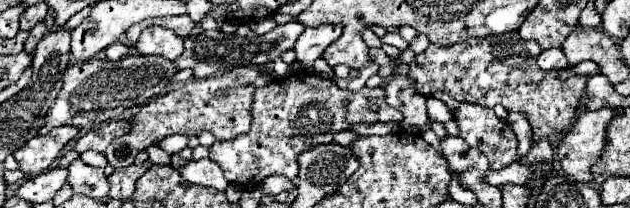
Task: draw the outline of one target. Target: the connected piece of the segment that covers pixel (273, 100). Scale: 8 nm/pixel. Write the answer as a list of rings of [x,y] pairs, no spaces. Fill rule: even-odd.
[[[298,70],[288,78],[280,78],[270,82],[264,88],[258,88],[254,92],[254,102],[252,102],[252,126],[248,134],[236,136],[232,140],[216,140],[210,148],[210,160],[214,160],[228,182],[240,184],[240,186],[258,186],[266,176],[272,174],[284,174],[286,178],[294,180],[298,176],[298,154],[302,150],[308,150],[310,146],[318,146],[318,144],[330,144],[332,136],[336,132],[346,130],[350,124],[356,122],[402,122],[402,114],[398,114],[398,110],[394,110],[392,106],[388,106],[385,101],[385,91],[381,87],[369,89],[366,87],[366,95],[360,92],[350,92],[350,90],[342,90],[336,86],[336,82],[320,78],[318,74],[312,74],[308,70]],[[377,105],[378,112],[372,112],[370,106]]]

